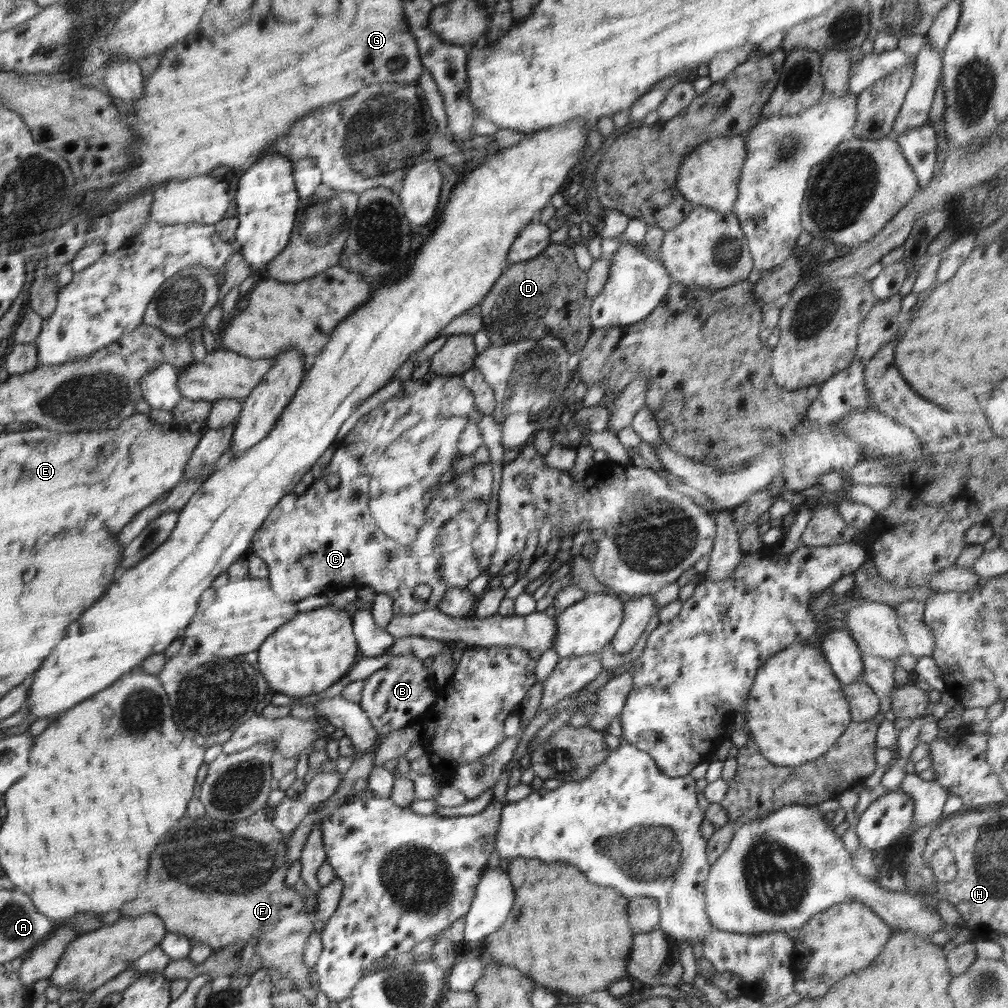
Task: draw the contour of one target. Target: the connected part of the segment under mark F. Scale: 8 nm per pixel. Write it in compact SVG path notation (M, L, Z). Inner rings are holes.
M267 805L252 816L235 822L216 822L206 814L200 818L185 815L186 820L174 826L170 830L170 836L166 834L166 840L162 840L162 844L154 852L154 872L150 872L150 888L146 888L146 892L142 892L142 896L138 896L134 904L126 904L126 908L122 908L122 916L137 917L150 912L163 920L168 933L182 934L191 946L206 944L213 950L224 949L235 941L246 946L251 939L257 937L255 954L260 956L261 969L268 970L270 974L280 973L282 979L293 981L296 988L310 988L308 973L311 970L304 963L303 957L308 940L318 925L313 913L306 909L305 898L294 887L288 887L284 883L289 869L286 861L287 841L284 839L287 835L274 827L274 812L275 808Z

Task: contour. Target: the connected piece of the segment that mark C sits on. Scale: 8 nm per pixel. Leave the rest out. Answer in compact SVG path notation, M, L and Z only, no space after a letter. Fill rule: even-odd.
M429 369L421 379L410 378L401 382L401 388L405 389L405 396L393 395L388 401L362 415L348 434L337 443L336 453L322 479L314 481L301 496L291 493L282 497L264 520L262 527L254 533L248 553L254 553L266 561L271 590L278 596L296 602L318 594L326 584L340 580L344 582L344 586L350 586L350 590L357 590L358 586L370 586L376 595L386 594L393 601L393 614L404 616L436 608L451 589L466 589L474 578L488 573L499 534L498 493L505 468L502 423L498 424L492 415L476 410L474 393L466 388L461 375L439 375ZM488 463L492 466L493 492L483 524L474 530L474 536L472 540L468 540L468 544L454 542L454 536L448 536L452 538L450 546L454 546L454 550L444 550L440 542L442 536L446 536L446 532L450 534L458 530L458 526L454 526L452 530L444 524L446 518L458 514L460 510L466 510L466 504L470 504L470 498L466 494L468 484L458 478L462 478L462 472ZM426 490L440 492L432 498L432 502L422 504L420 508L434 510L424 526L388 526L388 494L398 496L390 498L390 508L402 510L402 504L406 504L408 508L408 500L410 504L414 502L414 498L408 496L416 492L418 500L418 492ZM420 584L432 587L432 595L426 601L413 598L414 588Z

